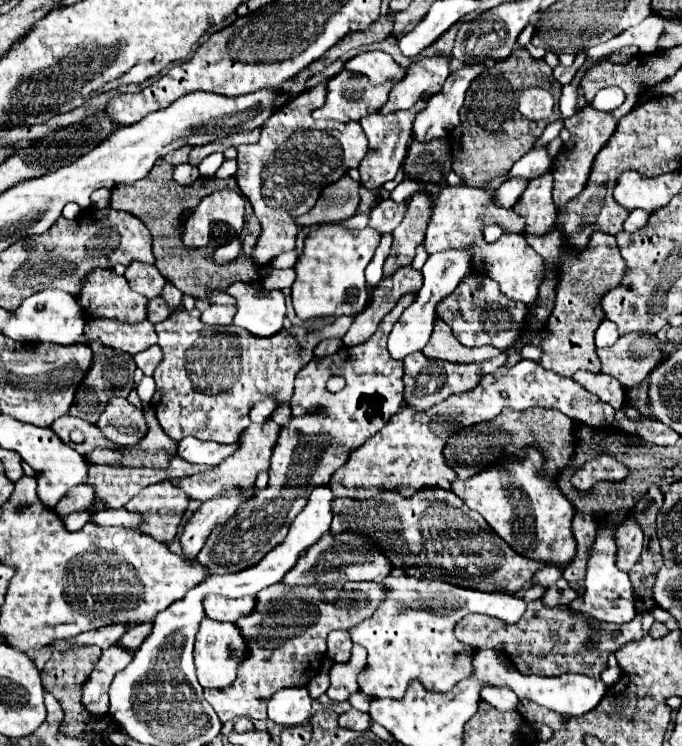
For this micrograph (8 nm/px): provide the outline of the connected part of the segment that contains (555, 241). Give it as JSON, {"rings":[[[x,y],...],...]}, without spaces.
{"rings":[[[551,232],[547,236],[525,236],[527,244],[531,244],[531,248],[547,258],[549,262],[553,264],[561,264],[561,276],[559,276],[559,290],[557,290],[557,302],[555,302],[555,310],[553,314],[549,316],[549,322],[547,322],[547,336],[545,340],[539,342],[539,348],[543,352],[539,364],[547,370],[553,370],[561,376],[573,376],[577,370],[587,370],[587,372],[599,372],[599,358],[597,358],[595,340],[595,330],[597,326],[601,324],[601,320],[605,318],[603,316],[603,310],[599,308],[599,300],[603,296],[603,292],[607,292],[607,288],[619,284],[621,276],[623,276],[623,258],[619,254],[619,248],[617,248],[617,240],[611,236],[611,234],[603,234],[603,232],[595,232],[591,236],[591,242],[589,246],[583,250],[583,252],[571,252],[571,248],[567,248],[565,244],[565,238],[563,234],[559,232]]]}

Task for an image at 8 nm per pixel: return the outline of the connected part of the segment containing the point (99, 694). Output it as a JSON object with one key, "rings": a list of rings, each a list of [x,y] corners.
{"rings":[[[111,646],[107,650],[103,650],[95,668],[91,670],[85,684],[81,686],[81,692],[83,692],[81,702],[83,702],[83,708],[91,716],[101,718],[107,714],[107,706],[109,706],[107,688],[109,688],[111,680],[115,678],[115,674],[131,662],[131,656],[133,656],[133,652],[127,652],[125,648],[119,648],[119,646]]]}

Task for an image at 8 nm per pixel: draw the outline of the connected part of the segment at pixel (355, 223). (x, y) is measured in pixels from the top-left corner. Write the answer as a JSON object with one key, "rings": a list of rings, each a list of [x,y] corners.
{"rings":[[[377,194],[377,202],[372,206],[371,210],[369,210],[368,212],[362,213],[362,214],[356,214],[353,217],[343,221],[342,224],[345,227],[358,229],[358,230],[361,230],[367,227],[372,209],[375,208],[379,204],[380,199],[381,199],[381,196]]]}

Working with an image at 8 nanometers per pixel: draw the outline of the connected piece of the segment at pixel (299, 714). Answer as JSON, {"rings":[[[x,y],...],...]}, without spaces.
{"rings":[[[306,686],[283,688],[269,700],[269,720],[281,726],[303,724],[311,716],[312,703]]]}

